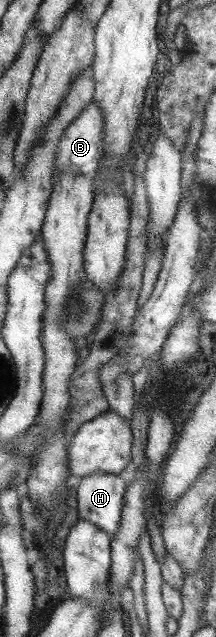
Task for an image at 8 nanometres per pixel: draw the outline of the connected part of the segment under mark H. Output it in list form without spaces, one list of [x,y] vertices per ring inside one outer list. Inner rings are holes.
[[[91,471],[72,482],[75,485],[76,515],[99,527],[108,539],[116,535],[125,483],[117,475]]]

